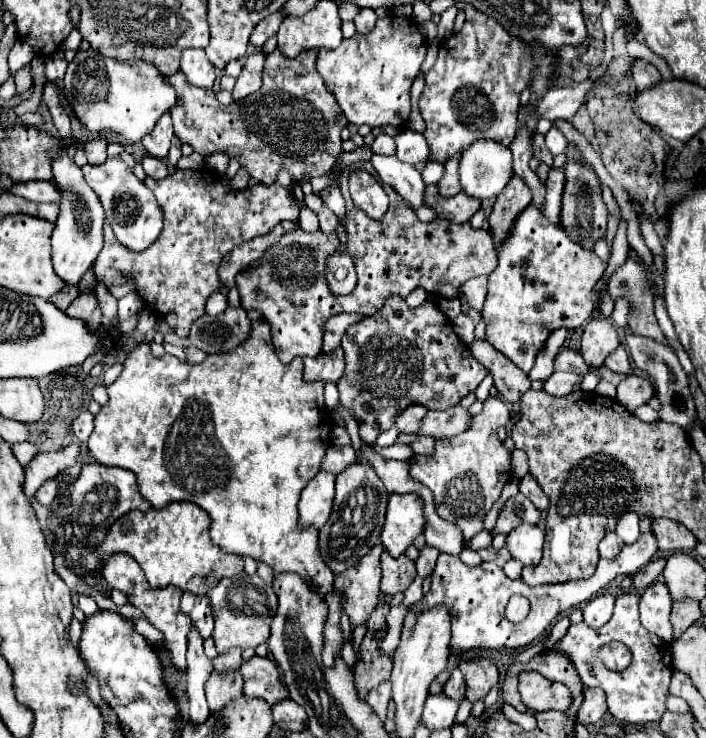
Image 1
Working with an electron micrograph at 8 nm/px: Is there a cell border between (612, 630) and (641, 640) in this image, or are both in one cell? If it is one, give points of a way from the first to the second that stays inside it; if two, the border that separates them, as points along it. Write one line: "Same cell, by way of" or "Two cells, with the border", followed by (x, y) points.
Same cell, by way of (639, 640)

